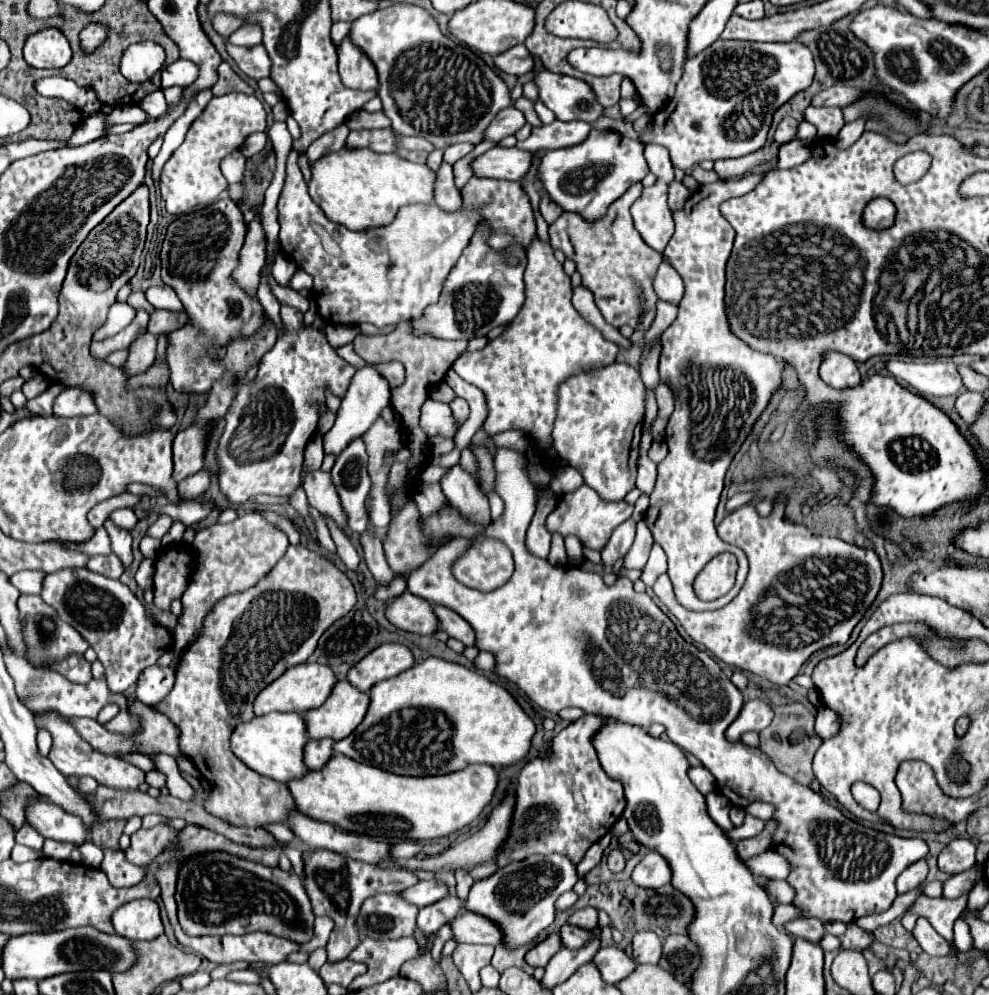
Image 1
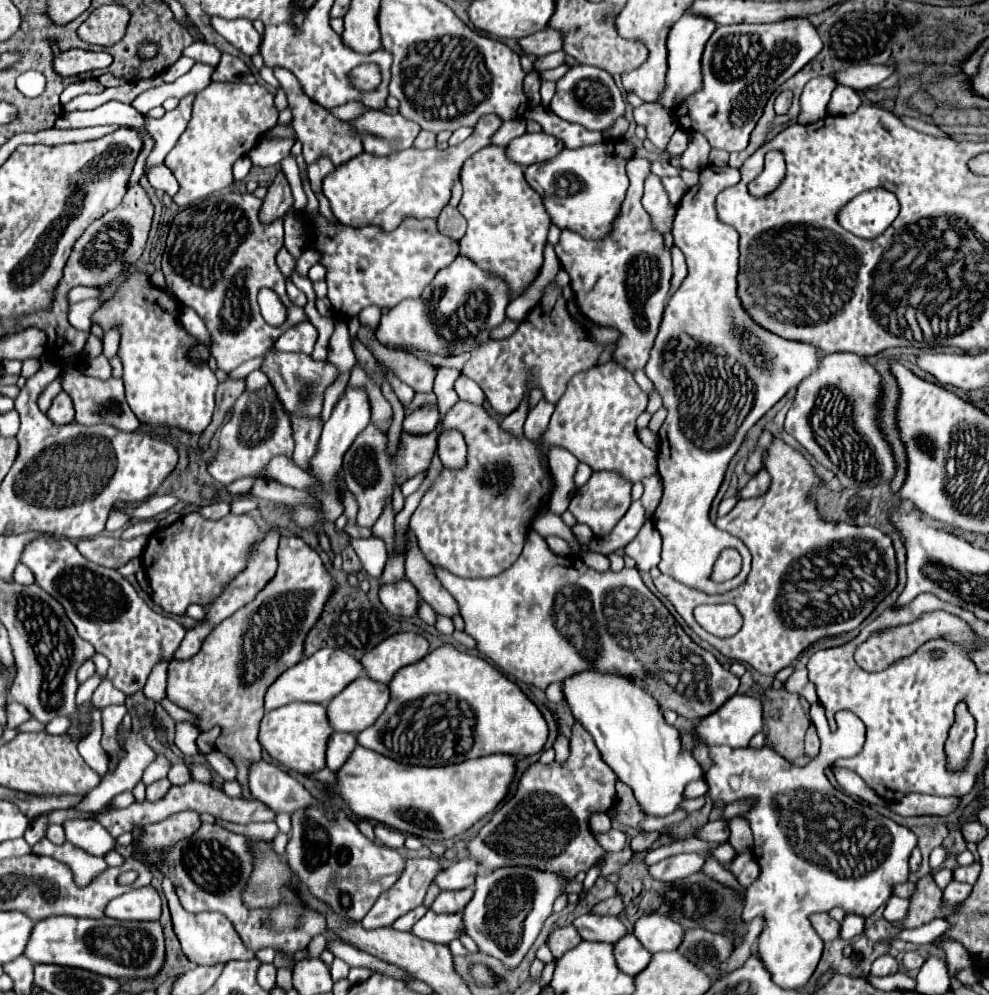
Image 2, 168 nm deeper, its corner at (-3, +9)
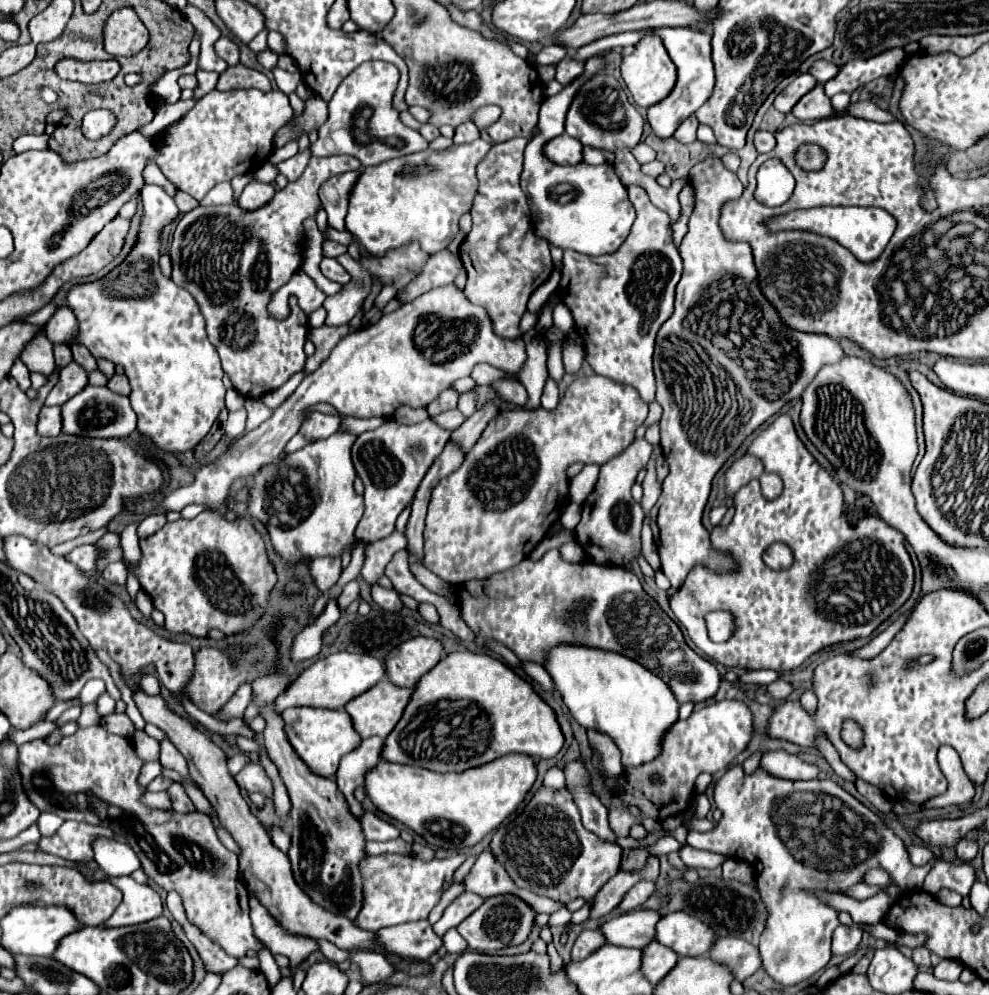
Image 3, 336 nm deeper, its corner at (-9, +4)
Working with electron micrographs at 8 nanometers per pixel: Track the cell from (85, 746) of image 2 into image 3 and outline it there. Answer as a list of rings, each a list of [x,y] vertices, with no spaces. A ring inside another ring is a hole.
[[[103,692],[99,696],[99,700],[97,700],[97,712],[99,712],[99,716],[105,718],[105,716],[113,714],[113,710],[115,710],[115,700],[109,696],[109,692]]]

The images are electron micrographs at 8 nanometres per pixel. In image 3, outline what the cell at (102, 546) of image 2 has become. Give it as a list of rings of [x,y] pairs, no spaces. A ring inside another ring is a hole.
[[[83,544],[83,546],[77,546],[75,550],[71,550],[71,554],[67,554],[65,558],[71,560],[73,564],[77,564],[85,572],[95,572],[99,554],[101,552],[99,552],[99,548],[95,544]]]

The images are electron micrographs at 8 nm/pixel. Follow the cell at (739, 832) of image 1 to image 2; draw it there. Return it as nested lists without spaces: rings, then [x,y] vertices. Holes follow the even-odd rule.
[[[707,821],[703,827],[699,827],[693,837],[699,837],[703,841],[711,843],[725,843],[729,837],[729,827],[725,821]]]

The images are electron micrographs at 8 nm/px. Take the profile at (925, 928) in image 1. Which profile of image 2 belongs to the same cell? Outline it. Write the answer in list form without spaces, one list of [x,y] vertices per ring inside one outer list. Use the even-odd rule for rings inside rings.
[[[939,937],[937,941],[933,941],[935,947],[943,949],[945,951],[945,957],[947,957],[947,967],[949,967],[949,977],[955,977],[961,969],[973,965],[971,957],[967,955],[967,951],[963,949],[961,943],[955,943],[947,937]]]

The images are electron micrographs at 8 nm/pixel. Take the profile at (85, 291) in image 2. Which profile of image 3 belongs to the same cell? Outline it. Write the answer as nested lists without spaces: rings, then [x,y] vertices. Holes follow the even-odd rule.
[[[50,303],[43,307],[41,310],[39,310],[39,312],[31,314],[31,316],[27,316],[27,318],[24,318],[23,320],[20,321],[44,326],[58,308],[59,307],[57,305]]]

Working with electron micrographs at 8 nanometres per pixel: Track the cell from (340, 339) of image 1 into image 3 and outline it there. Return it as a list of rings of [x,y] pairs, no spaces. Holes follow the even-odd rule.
[[[303,371],[294,374],[293,378],[291,378],[287,384],[283,384],[281,388],[277,388],[277,390],[273,390],[273,392],[269,392],[269,394],[261,396],[261,402],[263,402],[263,404],[267,404],[269,408],[277,408],[277,406],[281,406],[281,404],[283,404],[283,400],[285,400],[291,392],[296,390],[305,376],[306,374]]]

